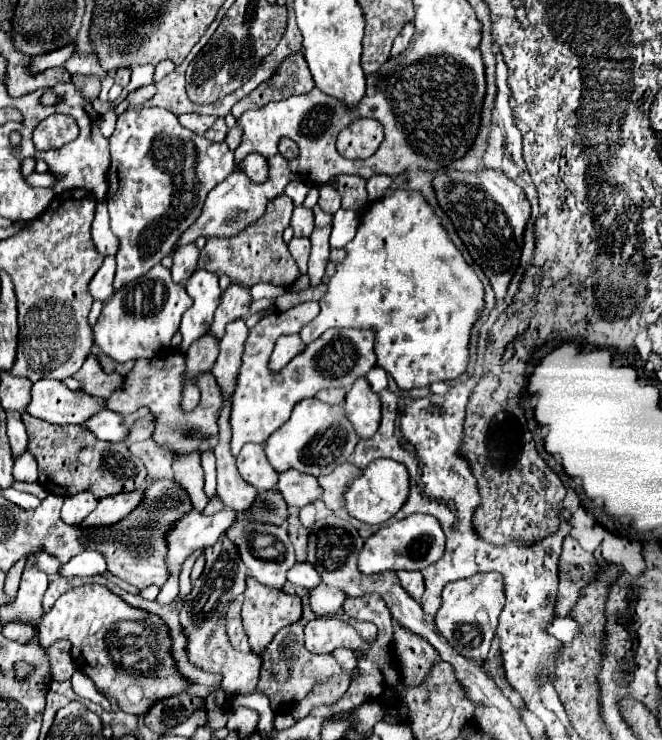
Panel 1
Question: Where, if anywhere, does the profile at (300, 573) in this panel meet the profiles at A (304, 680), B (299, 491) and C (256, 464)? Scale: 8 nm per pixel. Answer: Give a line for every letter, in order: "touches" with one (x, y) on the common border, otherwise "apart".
A: touches (293, 583)
B: apart
C: apart

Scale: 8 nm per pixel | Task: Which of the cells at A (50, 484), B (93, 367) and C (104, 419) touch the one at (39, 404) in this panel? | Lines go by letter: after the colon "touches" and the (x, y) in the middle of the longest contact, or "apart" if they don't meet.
A: touches (50, 422)
B: touches (93, 395)
C: touches (92, 415)

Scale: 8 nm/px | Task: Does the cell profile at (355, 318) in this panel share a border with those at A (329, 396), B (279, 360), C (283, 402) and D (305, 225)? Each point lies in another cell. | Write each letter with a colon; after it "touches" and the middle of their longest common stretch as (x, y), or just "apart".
A: apart
B: touches (302, 339)
C: touches (353, 328)
D: apart

